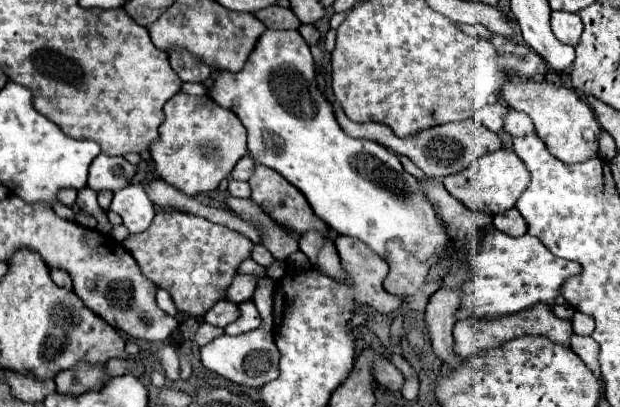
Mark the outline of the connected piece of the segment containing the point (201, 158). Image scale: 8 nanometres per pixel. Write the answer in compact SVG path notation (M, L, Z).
M176 93L164 105L166 121L160 125L160 137L150 147L156 173L186 195L212 191L226 179L232 167L248 153L246 129L240 119L214 103L208 95L194 97Z

